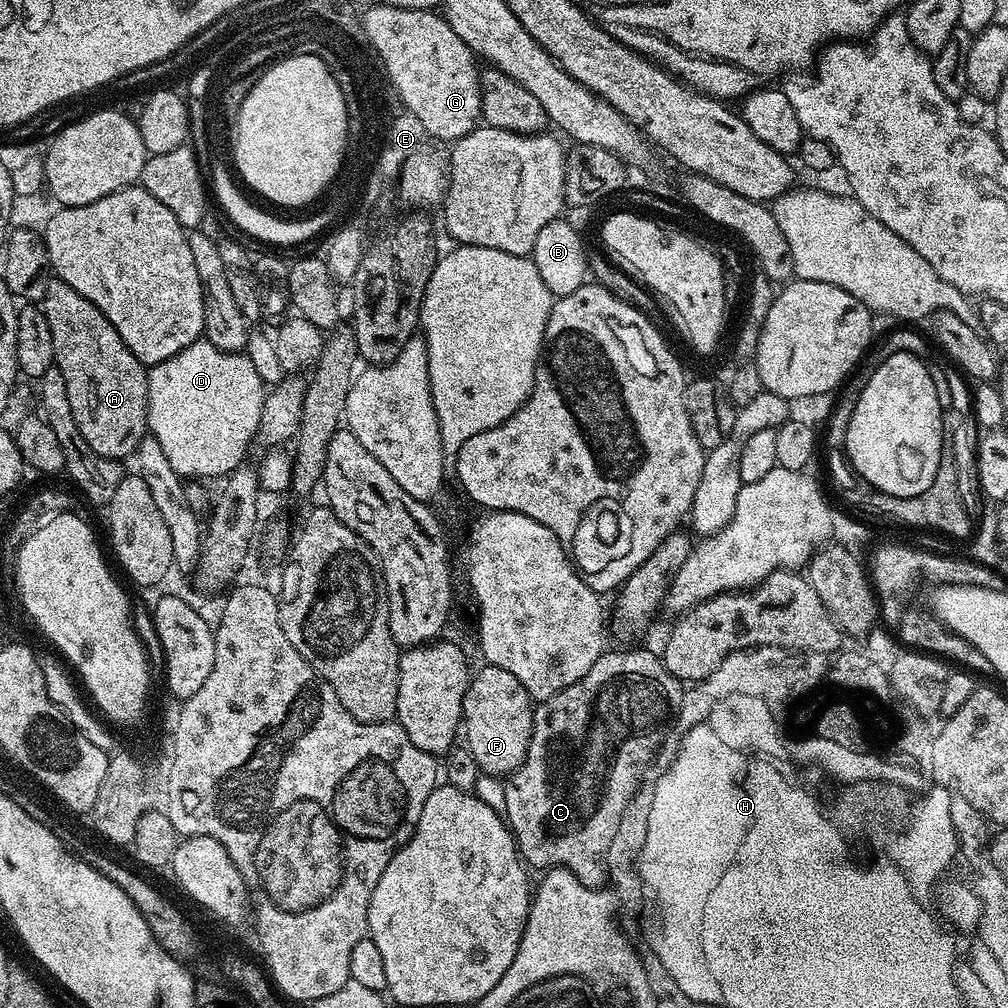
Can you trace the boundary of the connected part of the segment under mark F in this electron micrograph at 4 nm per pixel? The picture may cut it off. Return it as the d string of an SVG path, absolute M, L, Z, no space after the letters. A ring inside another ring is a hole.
M485 663L483 667L477 672L475 669L464 695L462 736L468 739L468 753L485 777L507 778L526 758L532 733L534 701L528 695L526 686L522 686L510 670L502 670L490 663Z

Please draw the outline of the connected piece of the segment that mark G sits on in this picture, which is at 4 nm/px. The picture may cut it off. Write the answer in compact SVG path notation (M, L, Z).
M374 6L369 35L383 53L385 70L393 75L404 98L427 128L444 142L455 142L481 123L480 73L477 57L454 34L443 15L394 6Z

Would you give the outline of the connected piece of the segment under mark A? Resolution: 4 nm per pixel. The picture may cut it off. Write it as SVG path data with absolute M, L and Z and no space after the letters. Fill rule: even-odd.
M53 279L46 290L42 301L42 309L47 325L53 335L55 368L62 370L62 378L66 378L66 395L70 398L70 408L76 408L74 422L81 428L130 428L135 434L148 432L148 368L134 354L130 354L130 346L122 342L118 330L90 302L90 298L82 298L74 286L66 286L66 282Z

